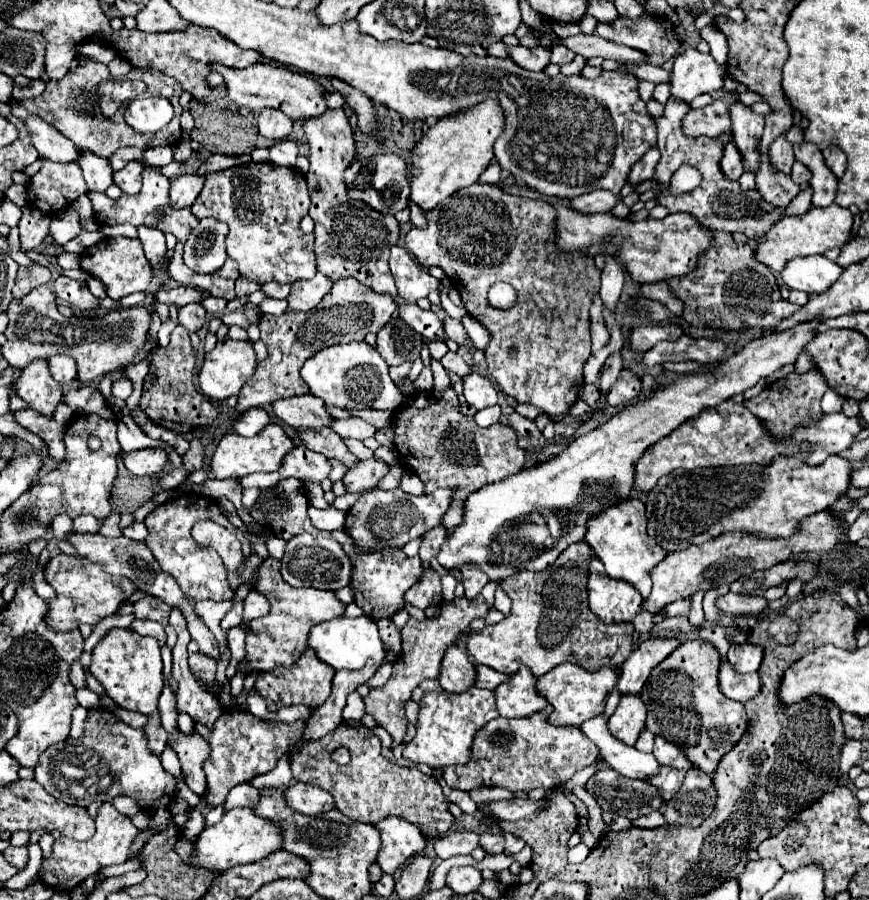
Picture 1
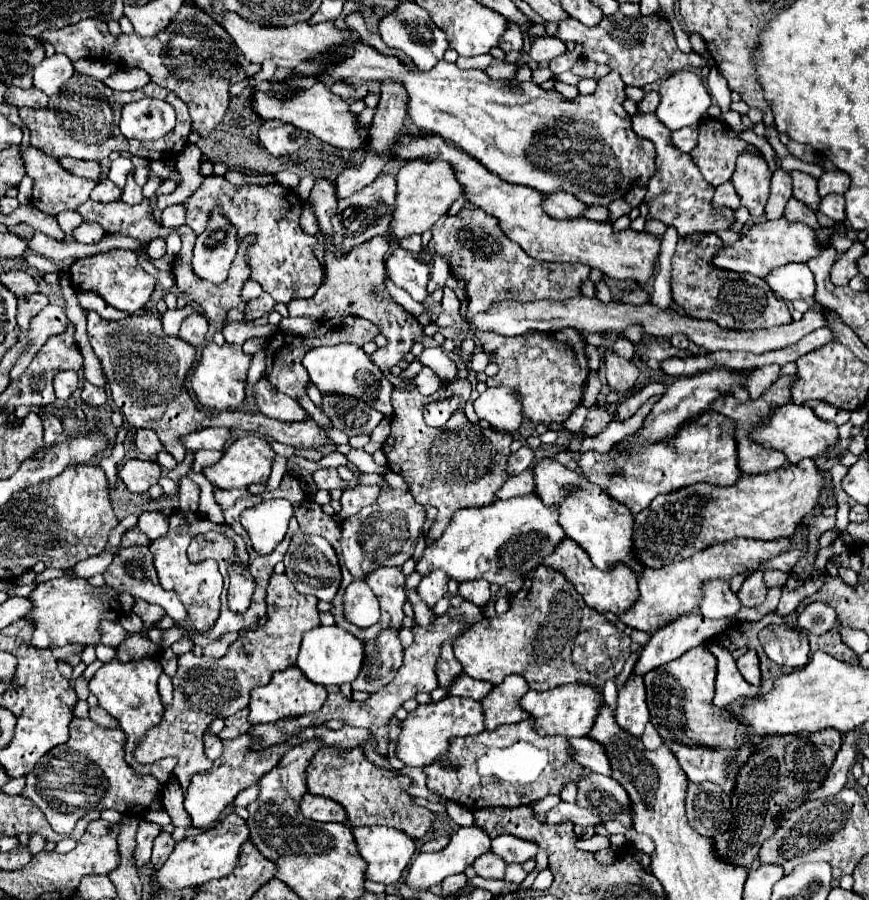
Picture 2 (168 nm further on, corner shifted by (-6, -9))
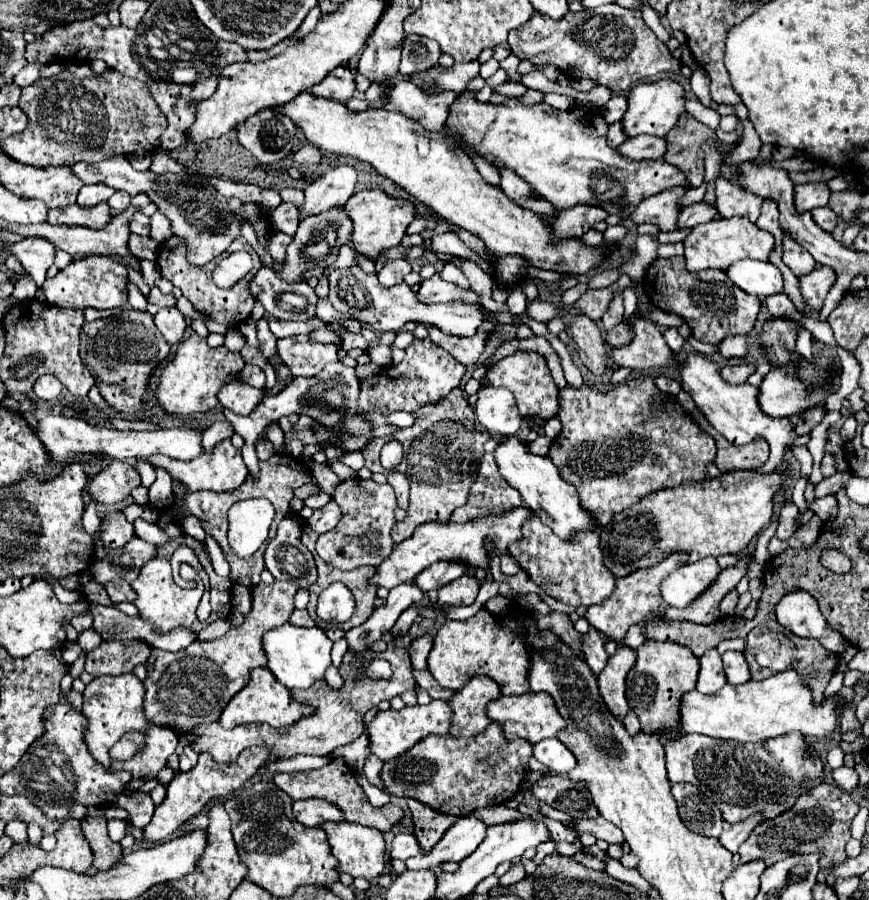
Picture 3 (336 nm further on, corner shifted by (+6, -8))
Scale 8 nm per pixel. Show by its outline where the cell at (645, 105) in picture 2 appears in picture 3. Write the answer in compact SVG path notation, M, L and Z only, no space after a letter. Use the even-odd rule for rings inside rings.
M614 95L614 97L604 105L602 115L606 117L608 123L616 123L616 121L620 121L620 119L624 117L626 109L628 109L628 97L624 97L624 95Z

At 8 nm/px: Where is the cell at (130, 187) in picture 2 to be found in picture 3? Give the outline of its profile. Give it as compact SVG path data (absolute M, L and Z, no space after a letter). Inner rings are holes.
M116 191L116 193L112 195L112 199L108 201L108 205L110 205L110 209L112 209L114 213L122 213L122 211L126 211L126 207L130 205L130 195L126 195L126 191Z

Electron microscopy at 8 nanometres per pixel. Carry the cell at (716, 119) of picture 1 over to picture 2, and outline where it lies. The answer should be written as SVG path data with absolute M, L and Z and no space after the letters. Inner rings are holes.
M688 126L682 130L676 130L670 134L672 146L680 152L690 152L694 148L694 144L698 142L698 126Z

